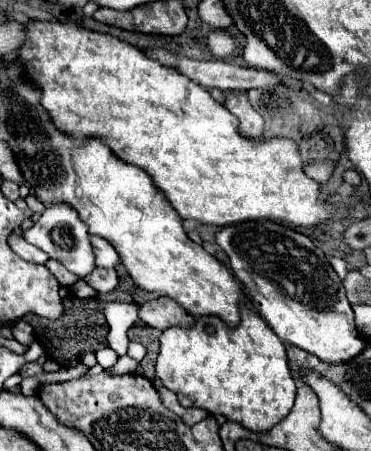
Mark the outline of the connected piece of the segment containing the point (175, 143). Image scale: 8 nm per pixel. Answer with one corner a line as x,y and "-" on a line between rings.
35,20
35,22
27,24
27,40
25,40
23,48
19,50
17,58
23,62
25,70
31,76
31,80
43,90
41,104
49,110
49,114
51,114
51,118
53,118
53,122
57,124
59,130
63,130
67,134
73,134
77,140
79,138
85,140
87,136
103,136
109,144
109,148
123,162
143,168
153,178
153,184
167,196
167,200
171,202
171,206
177,210
177,214
181,218
193,218
201,224
213,224
213,226
229,226
229,224
237,224
237,222
245,222
245,220
261,220
261,218
275,220
275,222
285,222
285,224
291,224
291,226
317,226
317,224
323,224
325,218
335,216
335,212
339,210
333,202
329,202
329,194
325,194
323,186
319,182
311,180
309,176
305,176
303,162
301,162
301,152
299,152
299,146
293,140
281,138
281,136
279,138
269,138
269,140
265,140
265,138
253,140
253,138
241,136
239,134
239,120
223,104
219,104
205,88
195,84
191,78
183,76
179,70
167,68
161,62
147,58
143,50
139,50
139,48
135,48
127,42
121,42
115,36
91,32
91,30
85,30
85,28
81,28
73,22
41,22
41,20

